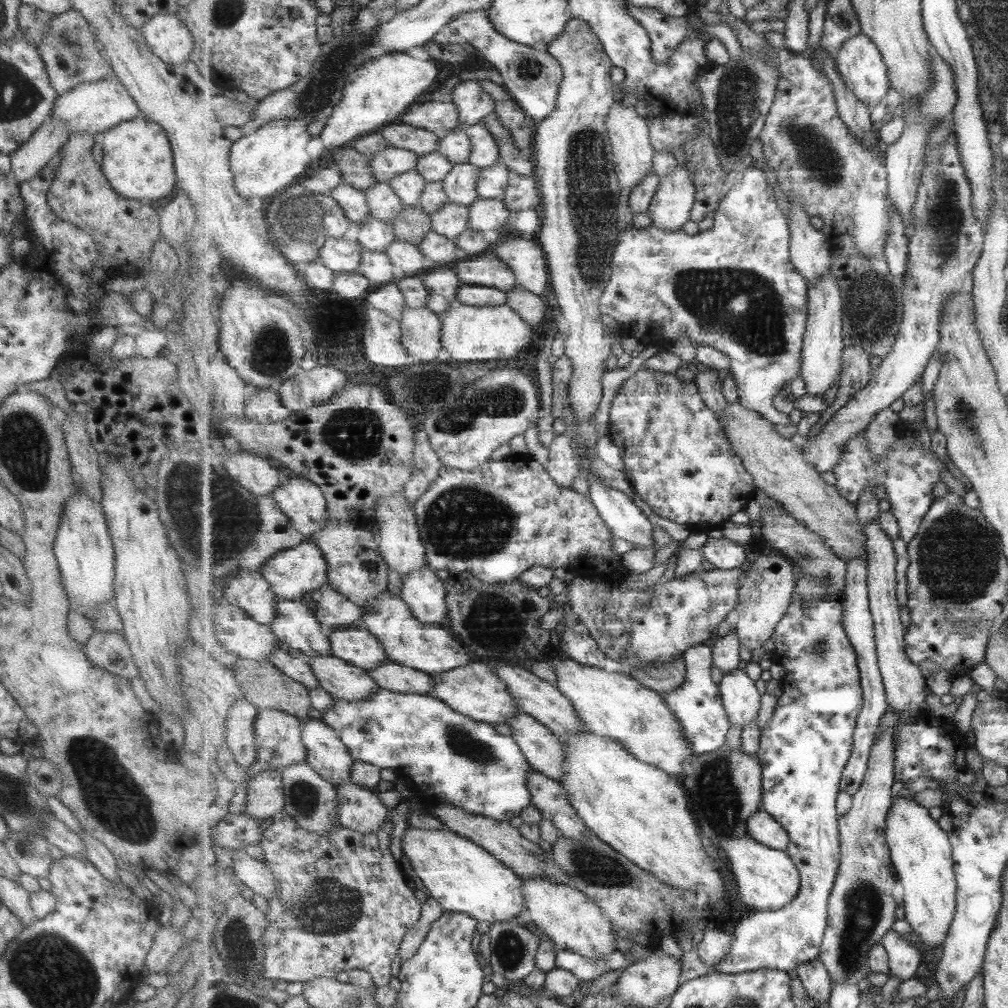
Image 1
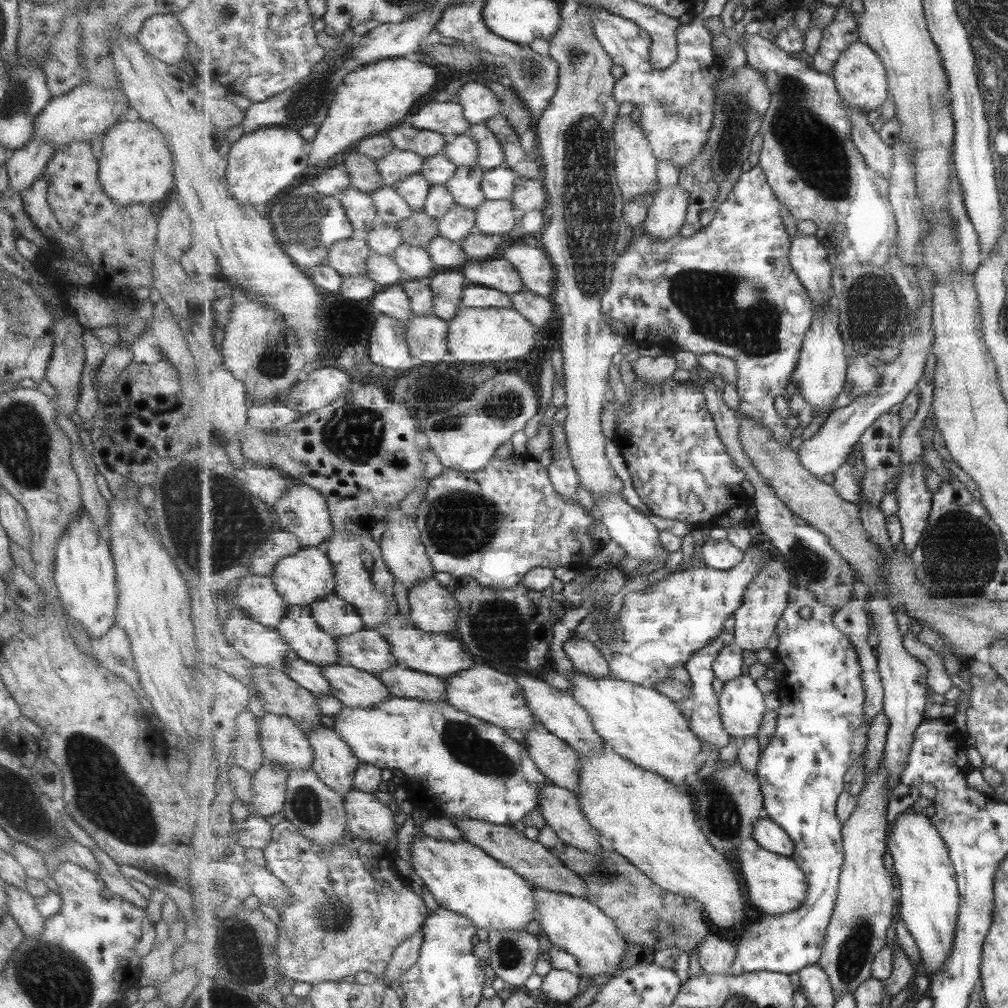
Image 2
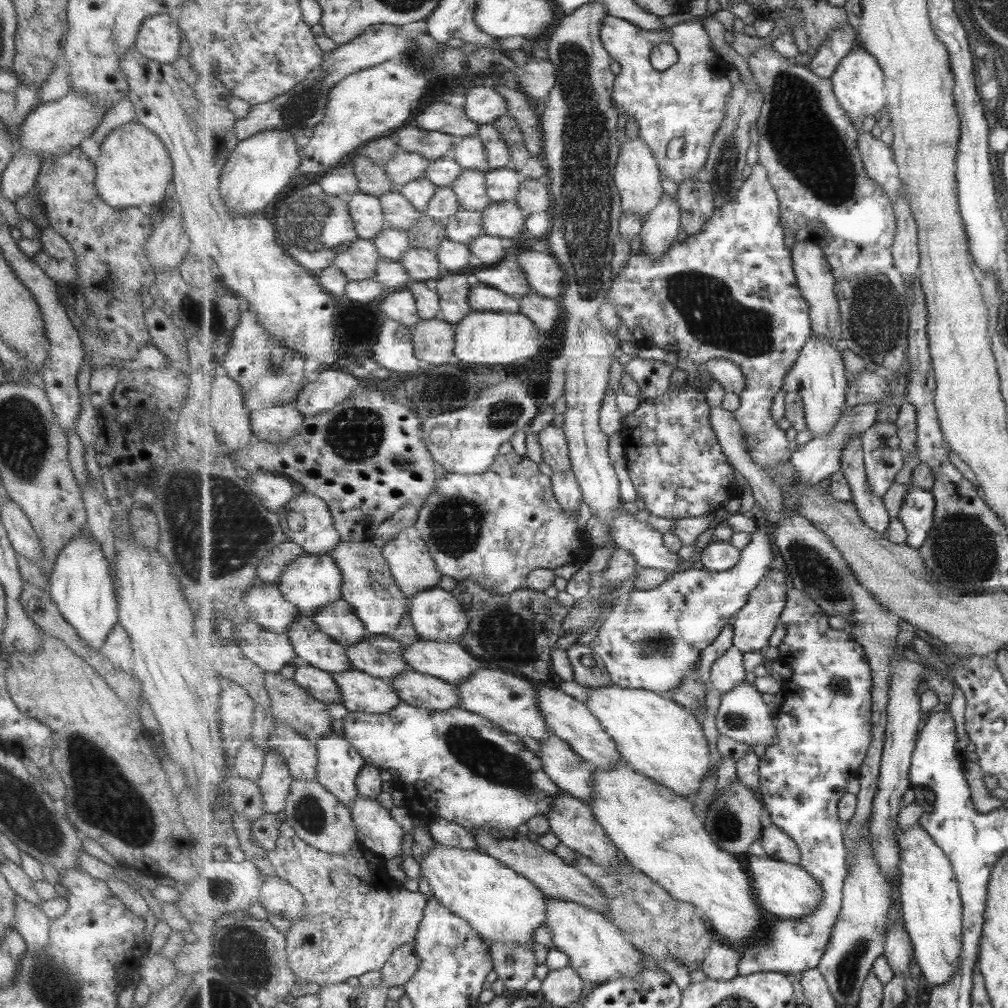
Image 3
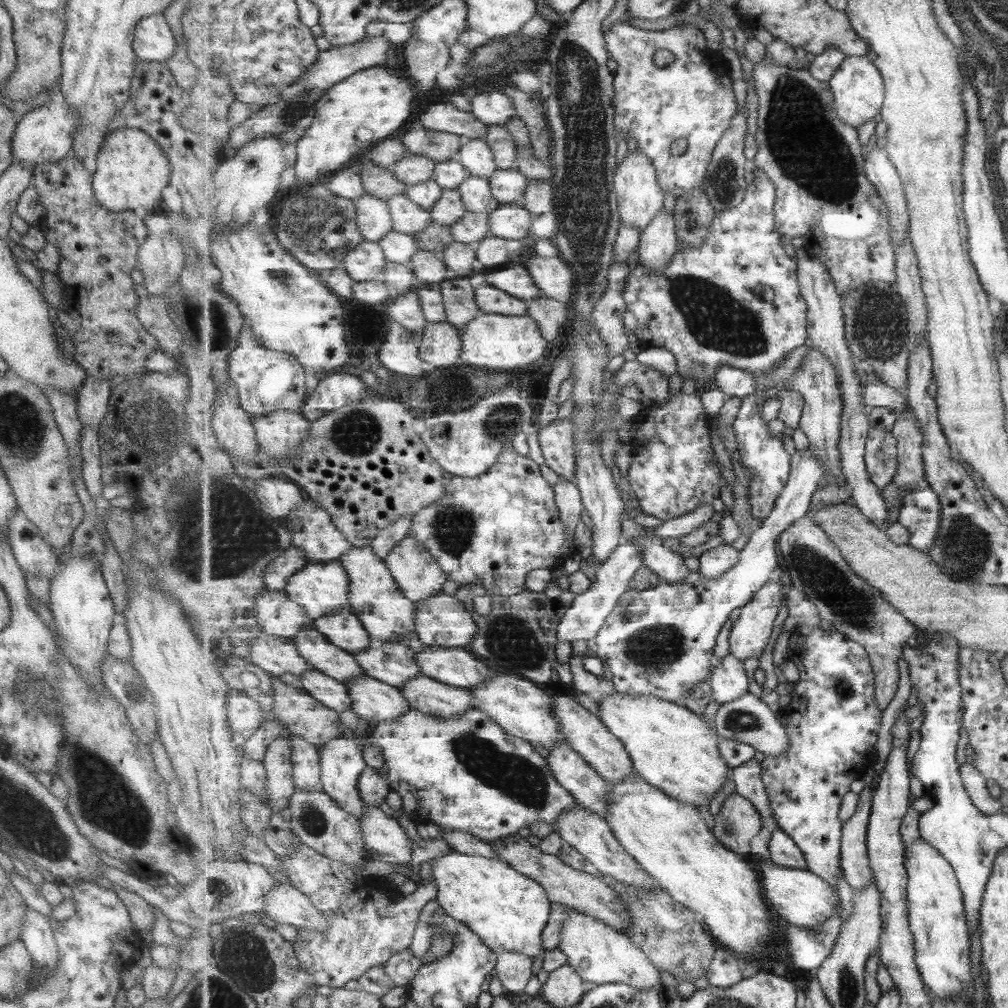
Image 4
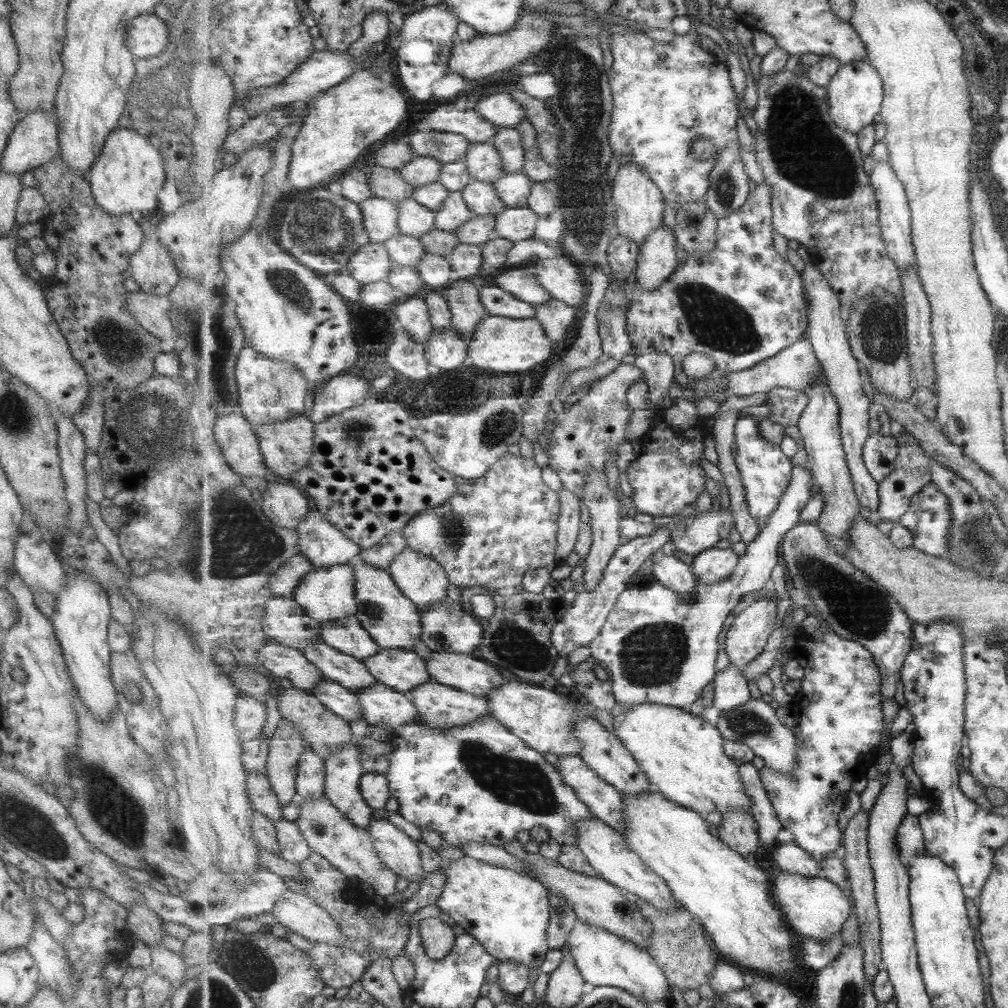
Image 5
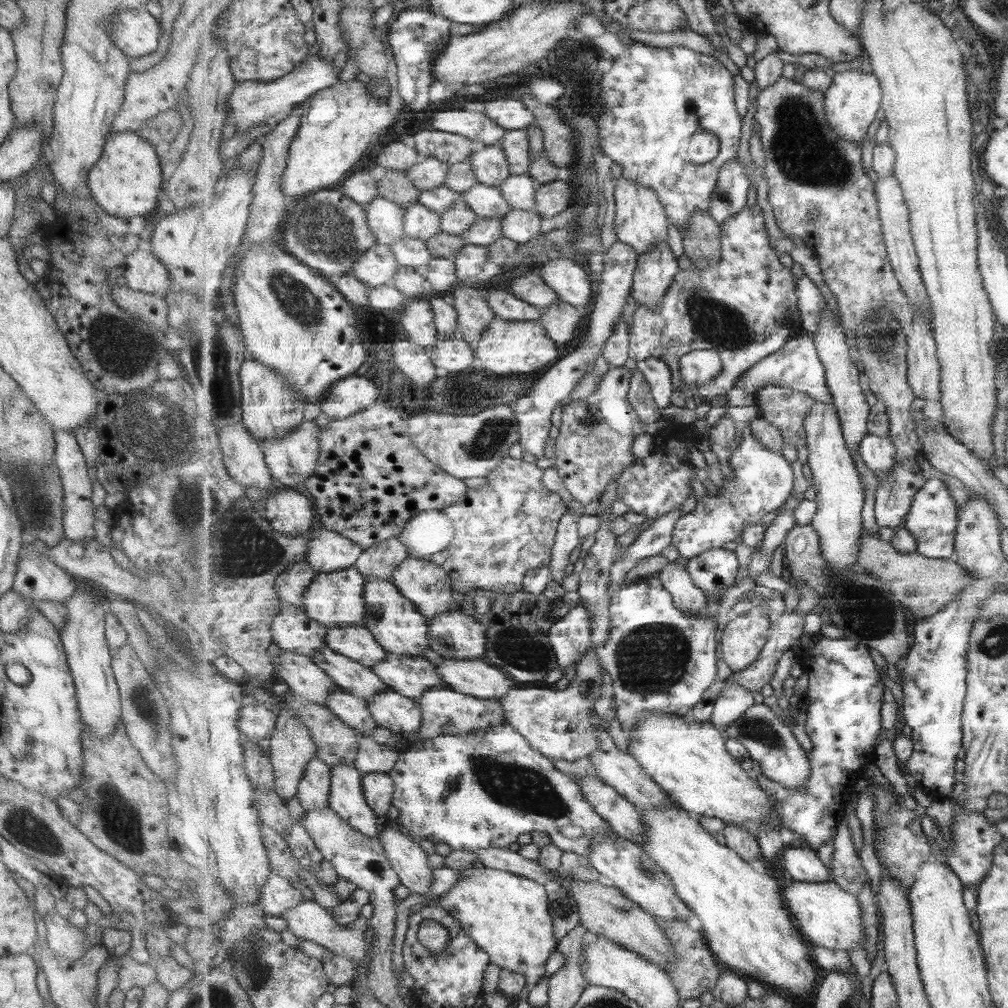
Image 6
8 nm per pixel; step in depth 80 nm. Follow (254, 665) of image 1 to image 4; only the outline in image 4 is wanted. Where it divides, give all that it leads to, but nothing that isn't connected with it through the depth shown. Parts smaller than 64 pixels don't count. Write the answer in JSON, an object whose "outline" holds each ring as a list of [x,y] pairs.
{"outline":[[[273,678],[274,688],[274,712],[278,722],[281,722],[285,728],[289,728],[293,736],[315,745],[317,748],[323,747],[325,743],[335,739],[342,738],[343,730],[341,730],[341,716],[338,712],[323,704],[317,697],[311,696],[303,688],[295,688],[283,684],[280,678]]]}

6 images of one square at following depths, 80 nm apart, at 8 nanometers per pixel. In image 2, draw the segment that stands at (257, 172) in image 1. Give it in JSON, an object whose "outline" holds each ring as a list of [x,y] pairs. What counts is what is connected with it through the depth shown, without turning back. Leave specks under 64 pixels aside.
{"outline":[[[267,127],[251,135],[234,134],[227,172],[229,195],[241,205],[251,207],[263,206],[271,202],[278,194],[292,188],[301,173],[309,171],[310,154],[303,150],[307,146],[307,142],[299,136],[297,130],[284,127]]]}

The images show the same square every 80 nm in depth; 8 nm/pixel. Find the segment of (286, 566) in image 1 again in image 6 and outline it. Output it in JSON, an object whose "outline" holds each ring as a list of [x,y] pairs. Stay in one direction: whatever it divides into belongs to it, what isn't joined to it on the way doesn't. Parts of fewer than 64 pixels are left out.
{"outline":[[[356,566],[331,574],[319,573],[303,599],[307,615],[323,624],[328,630],[349,625],[365,627],[368,612],[368,604],[365,604],[366,584],[368,582],[364,574],[361,574]]]}

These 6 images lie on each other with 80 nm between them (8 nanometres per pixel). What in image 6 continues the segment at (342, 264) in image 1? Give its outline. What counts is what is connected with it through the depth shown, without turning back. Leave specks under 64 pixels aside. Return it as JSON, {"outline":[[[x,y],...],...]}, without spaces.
{"outline":[[[378,243],[355,263],[352,274],[370,288],[393,284],[400,268],[399,260],[395,255],[390,245]]]}

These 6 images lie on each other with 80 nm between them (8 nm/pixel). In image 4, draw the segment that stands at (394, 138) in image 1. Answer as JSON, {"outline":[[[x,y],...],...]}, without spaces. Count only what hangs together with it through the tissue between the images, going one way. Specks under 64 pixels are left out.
{"outline":[[[412,127],[404,136],[403,144],[410,153],[421,154],[441,163],[455,159],[465,139],[457,134]]]}

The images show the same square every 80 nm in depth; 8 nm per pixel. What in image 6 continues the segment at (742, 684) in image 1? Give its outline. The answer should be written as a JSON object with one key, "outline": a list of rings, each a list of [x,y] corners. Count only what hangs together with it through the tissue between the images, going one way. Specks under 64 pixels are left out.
{"outline":[[[755,704],[726,730],[725,735],[727,739],[739,740],[749,750],[750,758],[760,764],[762,774],[782,784],[787,790],[800,790],[811,780],[812,764],[808,753],[801,748],[789,725],[778,718],[769,706]]]}

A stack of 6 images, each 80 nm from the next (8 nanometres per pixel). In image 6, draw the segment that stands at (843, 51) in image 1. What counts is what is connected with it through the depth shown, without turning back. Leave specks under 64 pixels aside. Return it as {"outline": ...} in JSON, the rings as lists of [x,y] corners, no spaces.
{"outline":[[[856,70],[837,72],[825,95],[825,112],[833,132],[843,140],[862,143],[869,126],[881,117],[883,91],[878,76]]]}

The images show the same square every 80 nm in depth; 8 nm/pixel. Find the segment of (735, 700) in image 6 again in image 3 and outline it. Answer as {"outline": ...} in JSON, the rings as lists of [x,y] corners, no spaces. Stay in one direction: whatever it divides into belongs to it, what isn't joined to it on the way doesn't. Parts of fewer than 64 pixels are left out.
{"outline":[[[732,648],[713,666],[710,684],[722,696],[741,686],[746,680],[747,670],[743,666],[743,653]]]}

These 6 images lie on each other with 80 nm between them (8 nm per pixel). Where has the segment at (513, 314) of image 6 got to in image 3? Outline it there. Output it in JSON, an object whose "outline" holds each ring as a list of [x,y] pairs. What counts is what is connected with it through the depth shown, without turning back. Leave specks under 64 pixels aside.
{"outline":[[[473,282],[470,303],[475,311],[521,313],[522,309],[520,298],[509,296],[481,282]]]}

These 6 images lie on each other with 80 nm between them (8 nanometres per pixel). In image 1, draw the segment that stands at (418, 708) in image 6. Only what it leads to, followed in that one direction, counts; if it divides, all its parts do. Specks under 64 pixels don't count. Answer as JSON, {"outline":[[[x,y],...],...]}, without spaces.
{"outline":[[[315,656],[307,660],[321,687],[334,698],[357,702],[373,696],[382,687],[369,671],[336,656]]]}

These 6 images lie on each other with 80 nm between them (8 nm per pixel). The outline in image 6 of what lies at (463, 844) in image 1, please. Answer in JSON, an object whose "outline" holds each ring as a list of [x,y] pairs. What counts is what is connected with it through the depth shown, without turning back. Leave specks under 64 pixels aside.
{"outline":[[[471,867],[460,871],[462,878],[455,889],[435,905],[457,918],[465,932],[489,953],[491,964],[522,974],[529,987],[539,984],[549,975],[548,962],[559,945],[546,886],[505,870]]]}

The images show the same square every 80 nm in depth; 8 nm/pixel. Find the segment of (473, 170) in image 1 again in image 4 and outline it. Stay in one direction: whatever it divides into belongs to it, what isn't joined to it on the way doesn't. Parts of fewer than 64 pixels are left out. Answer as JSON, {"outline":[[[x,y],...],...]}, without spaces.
{"outline":[[[470,175],[458,190],[469,212],[491,213],[500,206],[491,192],[487,178]]]}

